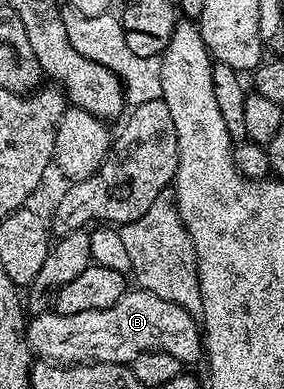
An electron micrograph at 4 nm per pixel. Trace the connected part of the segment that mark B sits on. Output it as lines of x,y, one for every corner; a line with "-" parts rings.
131,288
112,307
100,311
76,311
76,315
60,315
42,311
31,316
26,327
30,352
43,361
60,365
81,365
103,361
124,365
144,351
168,351
175,359
190,363
203,356
204,334
195,314
152,295
147,289

